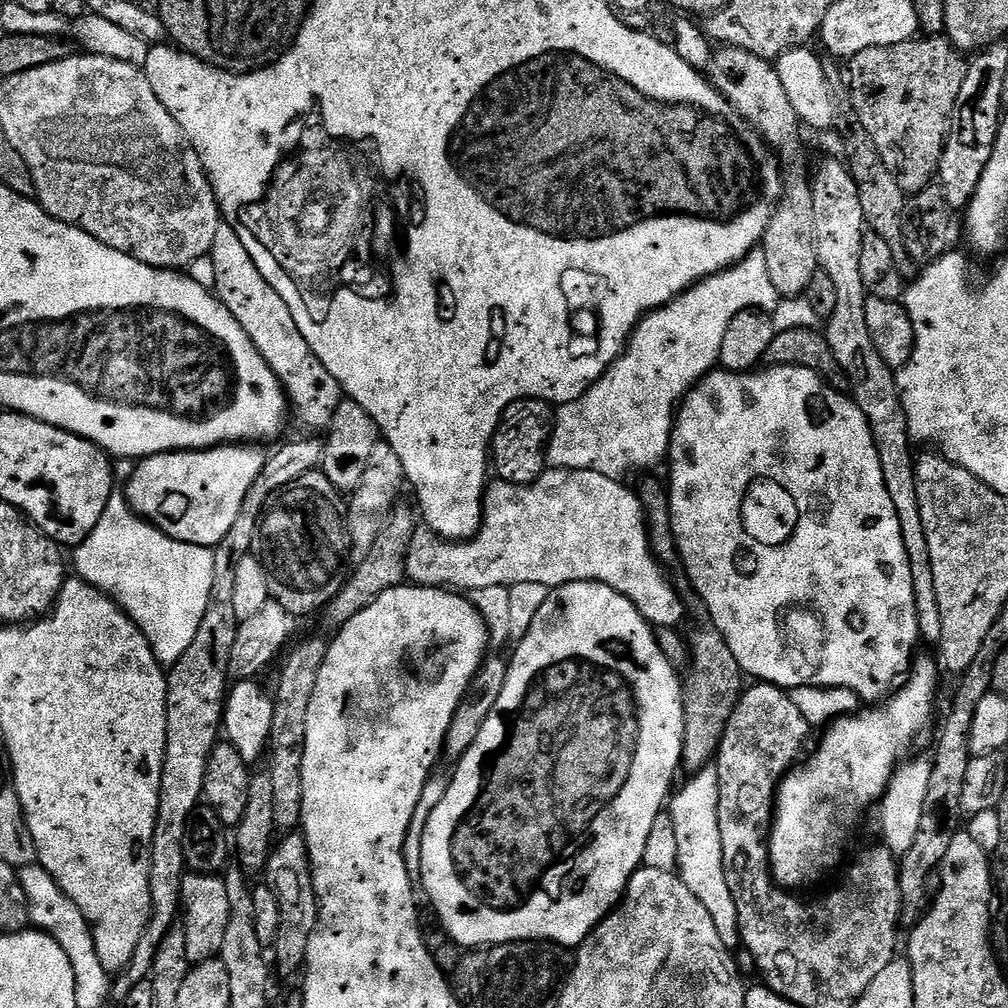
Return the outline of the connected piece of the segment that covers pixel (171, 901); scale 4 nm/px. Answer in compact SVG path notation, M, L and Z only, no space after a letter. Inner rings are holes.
M292 440L289 444L281 443L273 456L269 455L262 466L262 474L254 478L254 486L246 493L246 502L230 526L230 534L222 538L212 549L214 554L214 584L211 587L210 601L202 616L201 625L193 642L182 654L182 658L171 665L166 694L166 750L162 766L162 782L158 798L158 818L154 826L152 839L152 869L150 870L150 898L152 899L152 917L134 946L134 958L115 977L110 988L113 1001L122 1002L138 982L149 979L154 966L154 954L162 946L162 938L171 930L181 911L180 887L186 875L184 862L184 839L188 819L192 817L204 795L206 762L216 748L222 736L224 722L224 702L230 691L230 650L240 633L238 613L234 610L234 574L244 556L257 547L258 533L262 517L269 507L274 494L289 488L298 478L317 471L324 458L324 444L316 440Z

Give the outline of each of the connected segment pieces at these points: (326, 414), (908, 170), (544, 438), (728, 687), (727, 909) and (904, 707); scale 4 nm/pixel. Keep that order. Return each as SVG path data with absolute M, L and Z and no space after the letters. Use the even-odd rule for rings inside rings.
M221 222L218 226L218 234L214 234L214 246L211 248L209 256L211 262L214 263L216 273L214 295L226 306L226 310L230 310L230 314L234 314L234 318L238 318L238 326L242 326L242 330L246 330L250 342L254 342L254 346L258 350L258 354L262 354L262 358L266 358L270 370L274 370L274 374L283 384L291 407L292 404L296 407L297 418L308 428L327 430L330 422L334 422L334 410L338 410L342 399L338 382L334 378L334 374L330 374L326 370L326 366L322 366L322 362L318 362L318 354L314 354L314 350L310 350L310 342L306 338L302 338L302 330L298 330L298 326L294 322L294 314L290 314L286 302L282 302L282 297L275 292L274 286L270 286L270 282L266 282L266 278L262 278L258 266L254 266L254 258L250 258L250 253L246 250L245 237L239 236L228 225L228 222Z
M913 38L898 46L862 50L862 54L851 57L847 64L846 76L848 72L852 79L851 111L870 134L882 162L897 179L902 191L906 194L921 192L937 179L940 171L942 150L952 129L958 94L962 90L962 82L966 82L969 61L965 53L957 50L947 38Z
M519 400L504 411L504 417L492 435L490 460L494 465L494 472L499 479L511 484L533 484L546 471L546 457L548 455L548 440L552 437L554 427L554 408L546 400Z
M711 623L704 625L690 636L692 667L683 677L684 686L684 759L683 763L692 770L707 765L720 749L730 714L740 701L740 694L746 684L745 673L738 666L738 658L730 654L730 646Z
M704 766L693 776L696 777L686 781L684 789L680 793L677 791L670 800L670 813L674 822L675 837L678 840L676 868L680 880L688 887L690 894L694 894L694 898L698 898L698 902L702 902L702 906L710 910L710 918L714 918L718 938L722 938L729 950L736 950L741 947L740 927L738 910L734 906L734 894L728 884L729 871L718 826L718 774L715 767Z
M924 656L913 663L906 679L887 697L886 702L861 707L859 712L841 716L823 729L824 737L805 768L789 771L780 781L774 805L774 819L768 837L768 858L772 879L785 890L800 890L820 880L840 864L844 847L860 820L860 815L883 797L893 773L909 755L912 743L923 734L936 708L936 691L940 688L941 669L937 661Z

